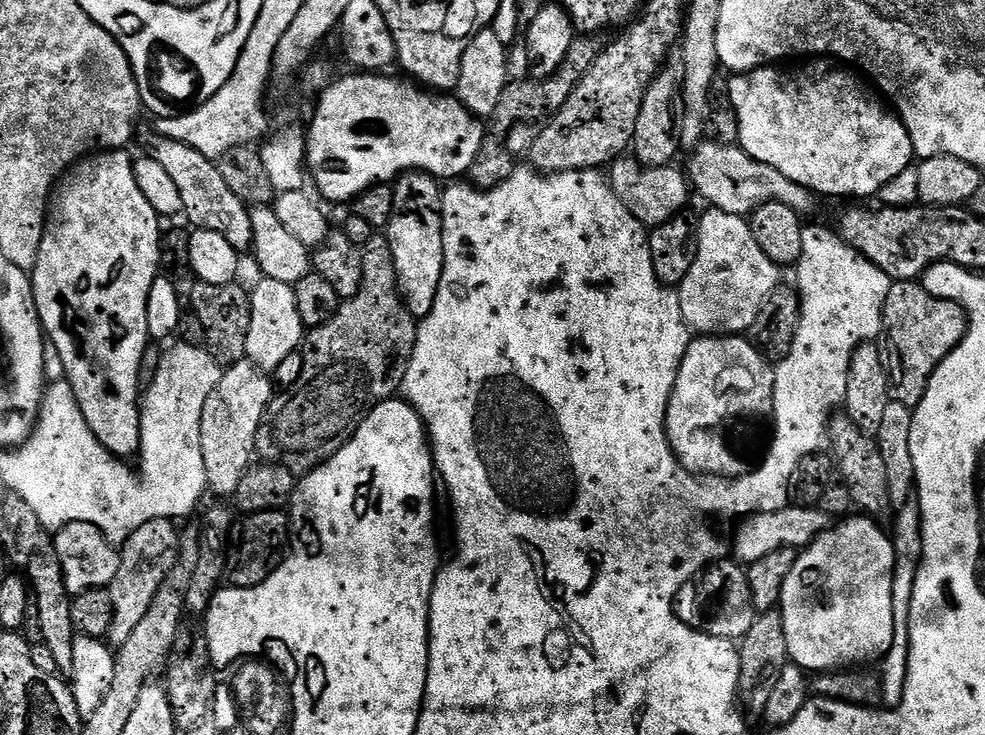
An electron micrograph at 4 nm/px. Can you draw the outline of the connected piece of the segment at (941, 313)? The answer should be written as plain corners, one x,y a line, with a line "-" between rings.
902,280
886,294
882,355
888,371
888,394
895,403
916,409
926,386
940,363
962,342
968,329
968,315
961,304
931,296
923,283

